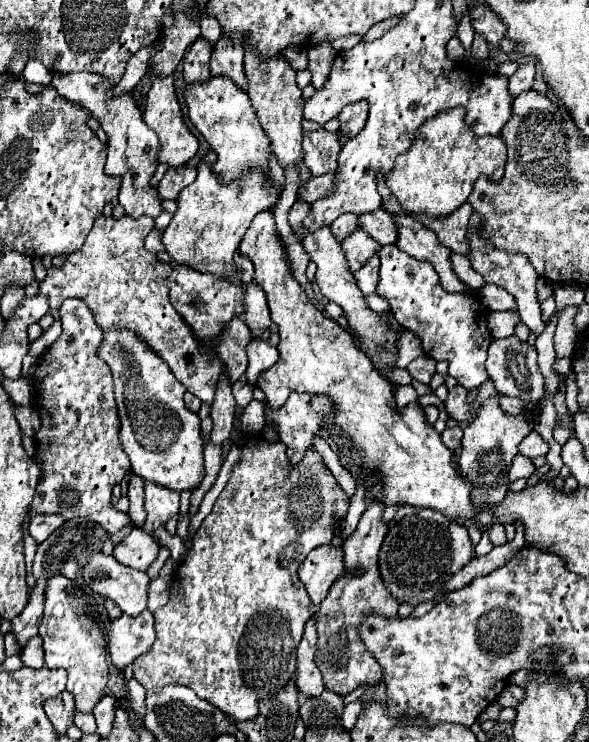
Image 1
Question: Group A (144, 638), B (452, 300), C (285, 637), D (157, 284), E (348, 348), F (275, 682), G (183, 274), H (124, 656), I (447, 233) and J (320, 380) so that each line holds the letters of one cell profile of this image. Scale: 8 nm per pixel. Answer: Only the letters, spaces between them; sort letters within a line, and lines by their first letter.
A H
B
C F
D
E J
G
I

